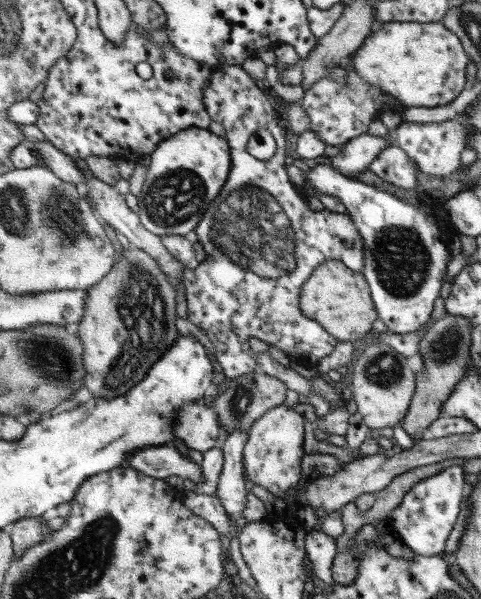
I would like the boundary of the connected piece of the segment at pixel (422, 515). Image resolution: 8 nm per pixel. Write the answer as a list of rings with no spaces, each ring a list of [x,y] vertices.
[[[456,470],[430,472],[405,496],[403,503],[395,509],[393,527],[400,540],[417,555],[431,557],[445,553],[447,541],[455,531],[461,514],[461,503],[465,498],[465,476]]]

